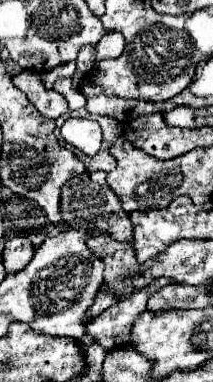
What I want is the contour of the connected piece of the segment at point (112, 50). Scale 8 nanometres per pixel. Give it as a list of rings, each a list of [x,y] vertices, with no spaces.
[[[106,33],[96,45],[96,61],[120,57],[124,49],[124,37],[120,33]]]

